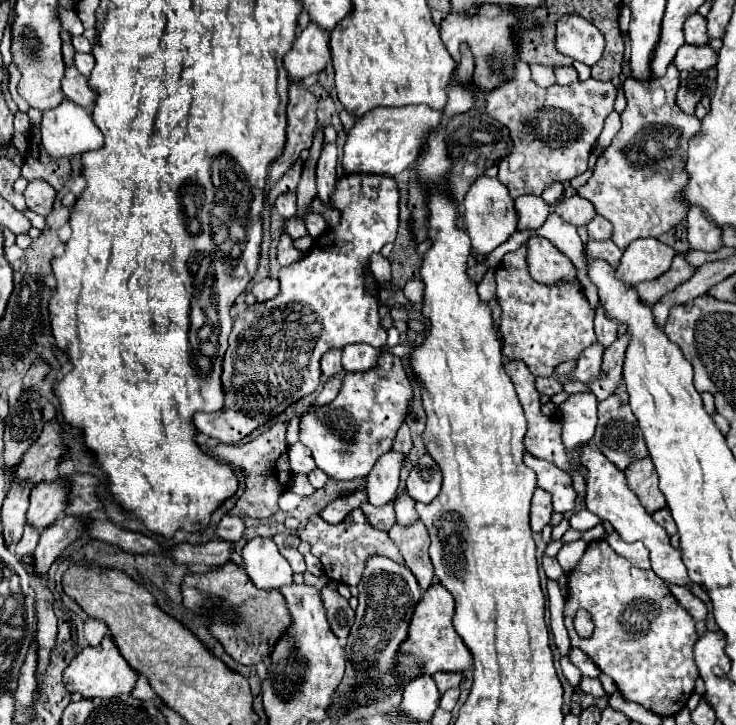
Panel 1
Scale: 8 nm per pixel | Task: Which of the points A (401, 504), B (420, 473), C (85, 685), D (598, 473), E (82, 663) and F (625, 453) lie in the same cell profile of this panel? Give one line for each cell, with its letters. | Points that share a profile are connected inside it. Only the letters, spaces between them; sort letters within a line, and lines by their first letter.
A
B
C E
D
F

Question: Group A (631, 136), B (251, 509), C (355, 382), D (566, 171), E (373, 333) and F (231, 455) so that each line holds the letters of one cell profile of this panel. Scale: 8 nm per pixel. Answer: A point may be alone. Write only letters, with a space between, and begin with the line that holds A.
A
B F
C
D
E

